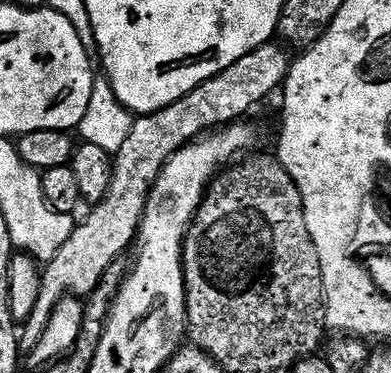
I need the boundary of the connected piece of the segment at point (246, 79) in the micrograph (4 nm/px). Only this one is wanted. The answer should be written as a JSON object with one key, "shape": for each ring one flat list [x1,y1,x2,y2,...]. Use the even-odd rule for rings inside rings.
{"shape":[[276,41,263,44,255,48,255,52,247,52,243,60,235,60,231,68,223,68,223,72,211,76,211,80,203,80,203,84,187,92,183,100,175,100,175,104,167,104,167,108,159,108,159,112,134,117,123,148,112,155,113,179,111,188,107,188,107,196,90,209,87,220,74,225,71,237,63,248,59,248,55,260,44,263,35,312,31,312,19,330,22,351,28,352,39,344,39,340,43,340,43,328,47,328,47,320,51,320,55,304,70,296,88,299,103,280,107,268,119,261,128,246,130,249,136,243,137,229,141,227,151,188,155,180,159,180,167,160,171,160,171,156,175,156,175,152,182,150,188,142,196,142,222,126,242,121,252,106,259,105,264,98,282,89,291,65,288,53,290,51]]}

